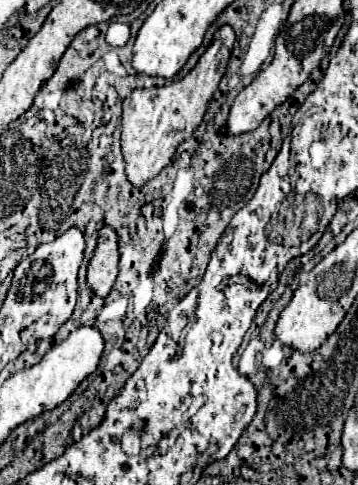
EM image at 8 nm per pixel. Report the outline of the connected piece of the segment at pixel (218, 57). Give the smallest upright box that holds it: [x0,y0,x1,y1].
[122,26,236,186]

